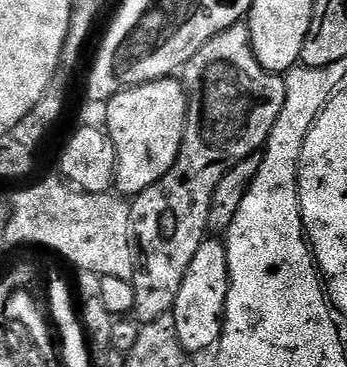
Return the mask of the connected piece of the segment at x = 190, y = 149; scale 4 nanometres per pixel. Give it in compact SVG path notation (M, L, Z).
M246 22L233 24L201 45L201 49L197 49L195 56L183 67L181 82L187 94L187 120L177 161L173 161L173 169L169 169L161 181L149 185L149 189L130 200L131 237L141 264L136 266L130 281L135 298L133 315L140 324L156 321L162 315L174 312L185 269L189 269L189 261L193 261L193 256L208 234L207 222L213 189L221 185L221 177L225 177L233 165L256 154L266 144L277 117L281 117L281 109L285 109L286 78L274 71L266 71L257 61Z

